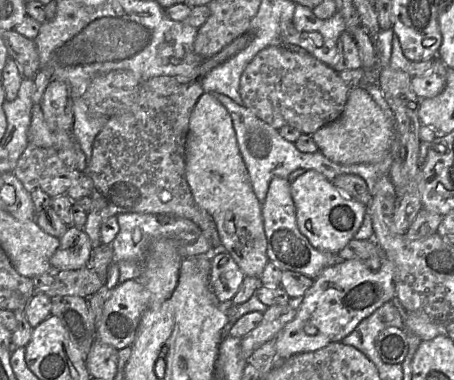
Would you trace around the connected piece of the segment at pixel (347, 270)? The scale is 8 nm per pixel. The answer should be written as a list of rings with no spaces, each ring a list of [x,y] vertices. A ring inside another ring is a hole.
[[[384,256],[377,271],[371,270],[357,259],[326,267],[299,300],[294,319],[275,337],[278,361],[295,354],[317,351],[330,343],[341,342],[362,320],[395,297],[394,267]]]

